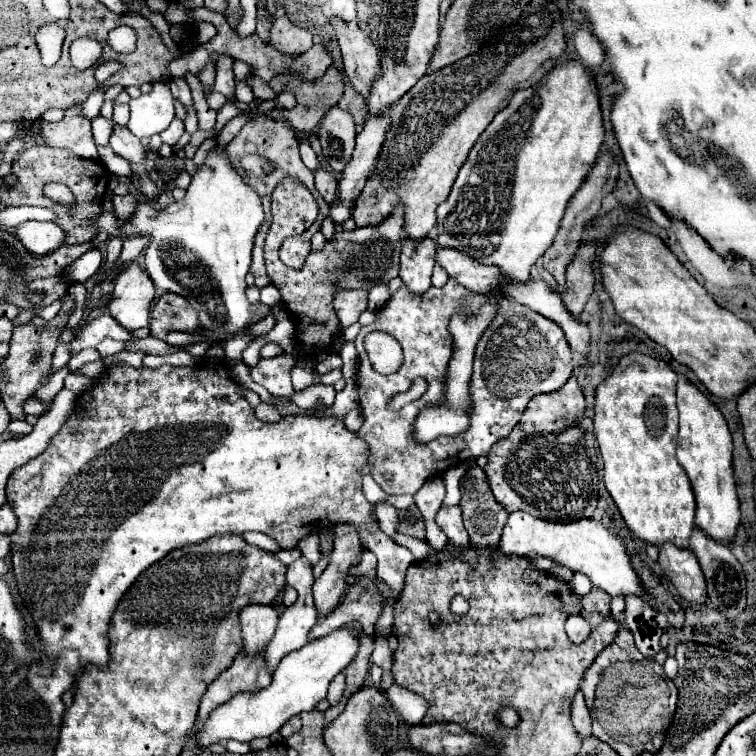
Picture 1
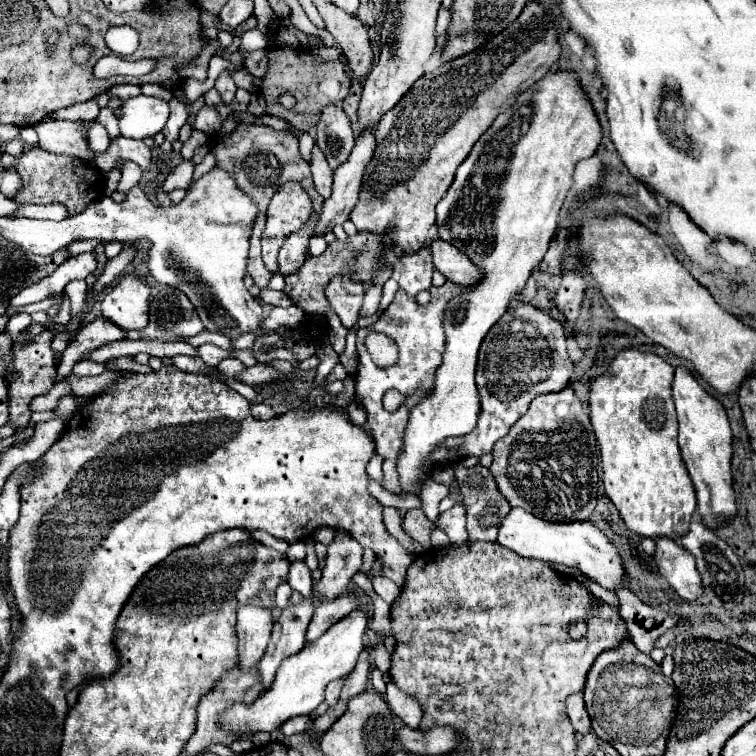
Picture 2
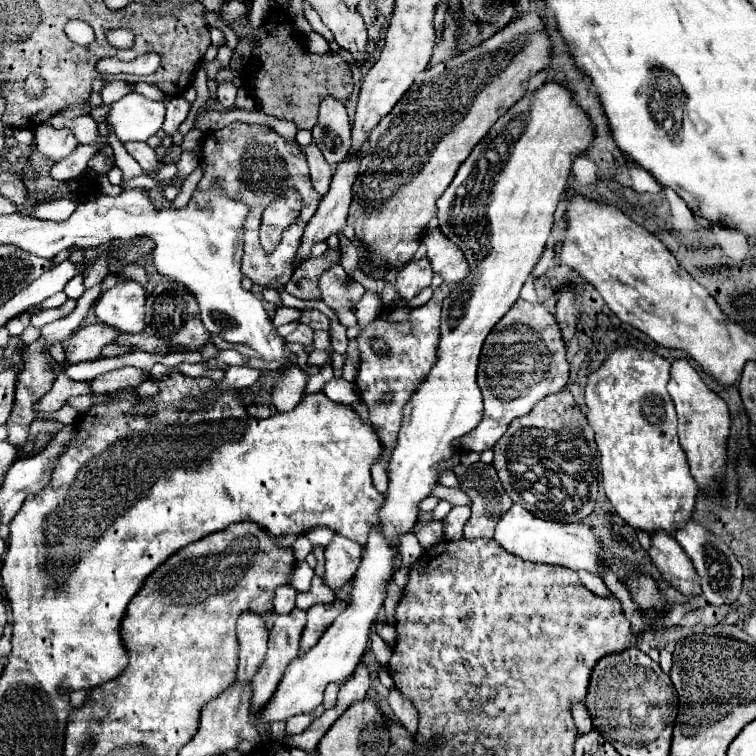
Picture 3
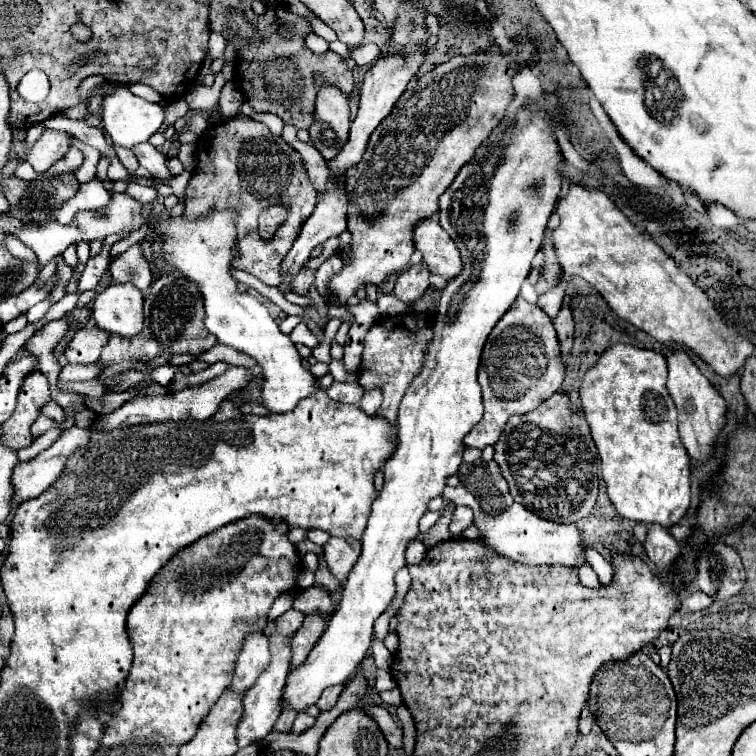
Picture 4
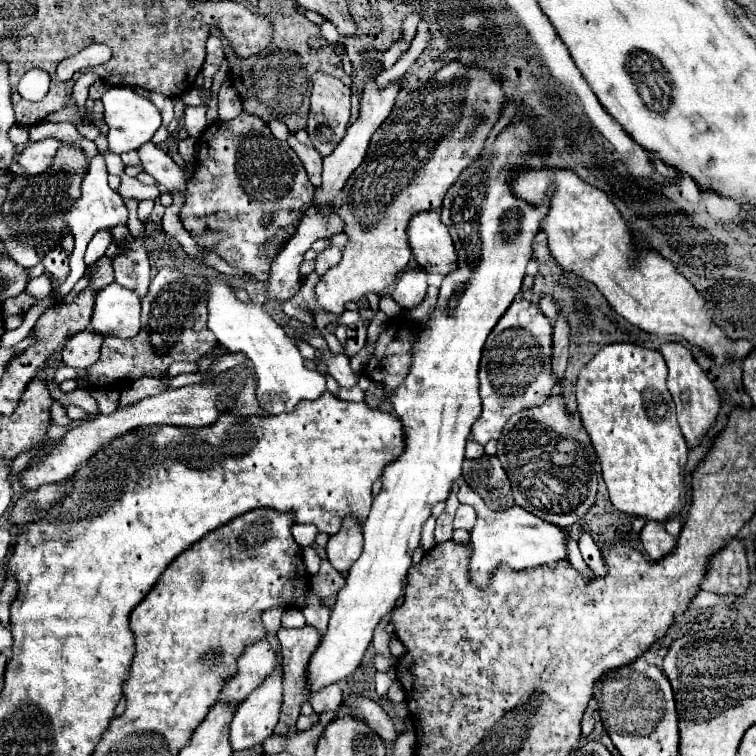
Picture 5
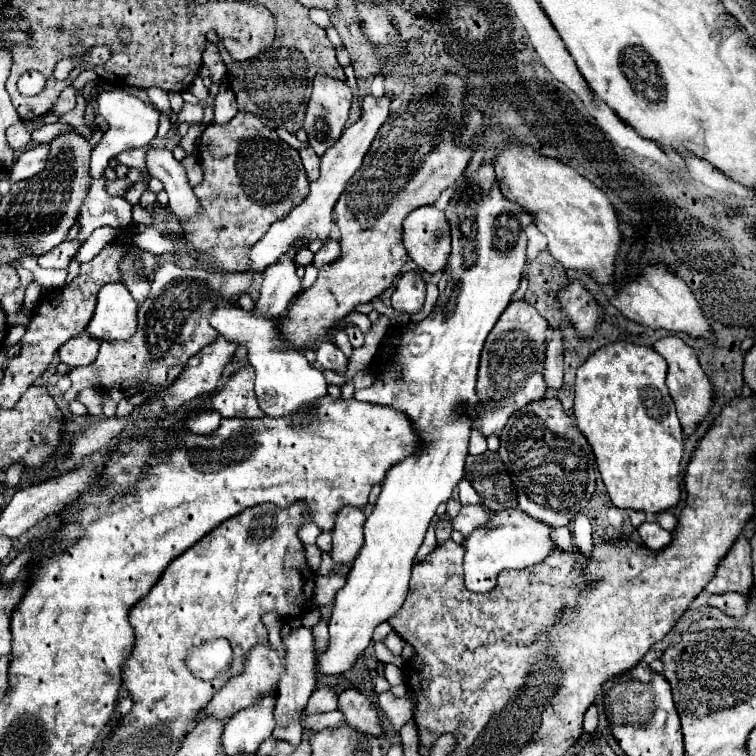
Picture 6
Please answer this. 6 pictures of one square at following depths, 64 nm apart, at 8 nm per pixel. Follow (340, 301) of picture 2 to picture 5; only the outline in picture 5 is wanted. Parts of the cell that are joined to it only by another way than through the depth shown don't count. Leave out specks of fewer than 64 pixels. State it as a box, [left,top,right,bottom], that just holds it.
[316,246,342,276]

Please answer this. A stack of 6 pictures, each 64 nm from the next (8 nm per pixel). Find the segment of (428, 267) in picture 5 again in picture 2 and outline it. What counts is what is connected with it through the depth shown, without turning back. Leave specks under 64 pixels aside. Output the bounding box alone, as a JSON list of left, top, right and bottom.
[430,240,484,288]

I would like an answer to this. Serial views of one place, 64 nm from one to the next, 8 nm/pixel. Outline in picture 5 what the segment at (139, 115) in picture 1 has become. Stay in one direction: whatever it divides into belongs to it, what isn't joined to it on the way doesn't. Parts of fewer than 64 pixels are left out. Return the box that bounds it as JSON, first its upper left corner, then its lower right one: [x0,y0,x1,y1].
[102,86,162,154]

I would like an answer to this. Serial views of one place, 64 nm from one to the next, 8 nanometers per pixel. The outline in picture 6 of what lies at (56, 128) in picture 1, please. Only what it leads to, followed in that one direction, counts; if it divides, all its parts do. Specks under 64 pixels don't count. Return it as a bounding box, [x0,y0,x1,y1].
[8,144,50,182]

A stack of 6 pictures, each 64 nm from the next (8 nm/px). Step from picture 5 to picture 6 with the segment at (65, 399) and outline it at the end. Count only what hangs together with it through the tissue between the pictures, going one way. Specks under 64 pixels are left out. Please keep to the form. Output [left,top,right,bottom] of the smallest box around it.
[76,388,102,418]

